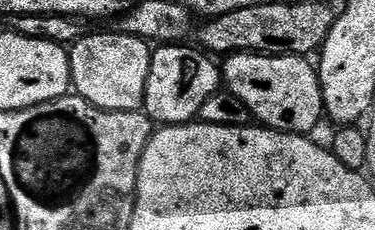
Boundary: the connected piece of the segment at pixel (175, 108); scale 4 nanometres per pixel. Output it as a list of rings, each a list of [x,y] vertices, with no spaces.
[[[159,44],[151,51],[149,80],[145,84],[142,109],[152,123],[160,127],[186,126],[188,122],[196,121],[205,102],[214,94],[220,93],[220,63],[212,55],[192,46]]]

